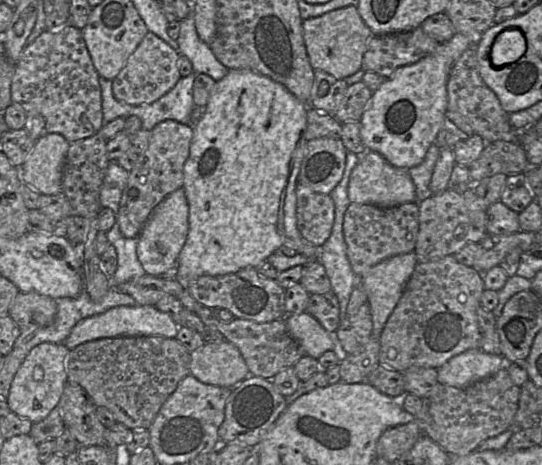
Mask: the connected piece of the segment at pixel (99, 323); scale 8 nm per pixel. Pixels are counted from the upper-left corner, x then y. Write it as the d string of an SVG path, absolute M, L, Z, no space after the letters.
M154 305L118 306L104 313L93 315L79 321L72 328L63 344L71 351L85 342L102 338L148 336L175 338L178 334L178 327L170 315L159 311Z

